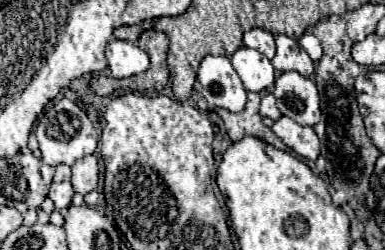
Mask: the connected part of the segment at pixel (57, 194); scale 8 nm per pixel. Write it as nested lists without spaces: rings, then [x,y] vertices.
[[[53,182],[47,196],[53,200],[53,204],[55,204],[57,210],[65,210],[65,208],[69,208],[73,194],[75,192],[71,188],[71,182]]]

